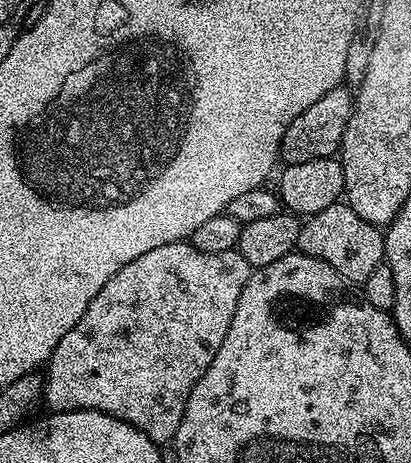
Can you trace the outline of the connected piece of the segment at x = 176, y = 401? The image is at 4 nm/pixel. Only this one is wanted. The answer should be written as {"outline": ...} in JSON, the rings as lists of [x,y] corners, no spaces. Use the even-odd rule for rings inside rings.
{"outline":[[[191,242],[158,246],[158,250],[149,250],[147,254],[142,254],[142,258],[134,258],[134,262],[122,266],[122,270],[118,270],[118,274],[114,274],[114,278],[110,278],[110,282],[106,282],[106,286],[98,290],[98,294],[94,294],[94,302],[86,306],[86,314],[82,314],[76,325],[67,334],[62,334],[62,342],[54,346],[52,357],[46,362],[48,372],[46,371],[44,381],[43,403],[48,403],[52,412],[77,412],[83,408],[91,412],[105,412],[142,429],[158,446],[175,441],[176,431],[186,410],[186,402],[190,398],[190,390],[194,390],[198,378],[202,378],[210,362],[214,362],[214,354],[218,354],[218,346],[222,346],[222,338],[226,338],[226,330],[230,330],[230,322],[234,322],[238,298],[242,298],[242,290],[253,271],[252,265],[246,262],[246,258],[238,250],[222,254],[202,254]]]}

